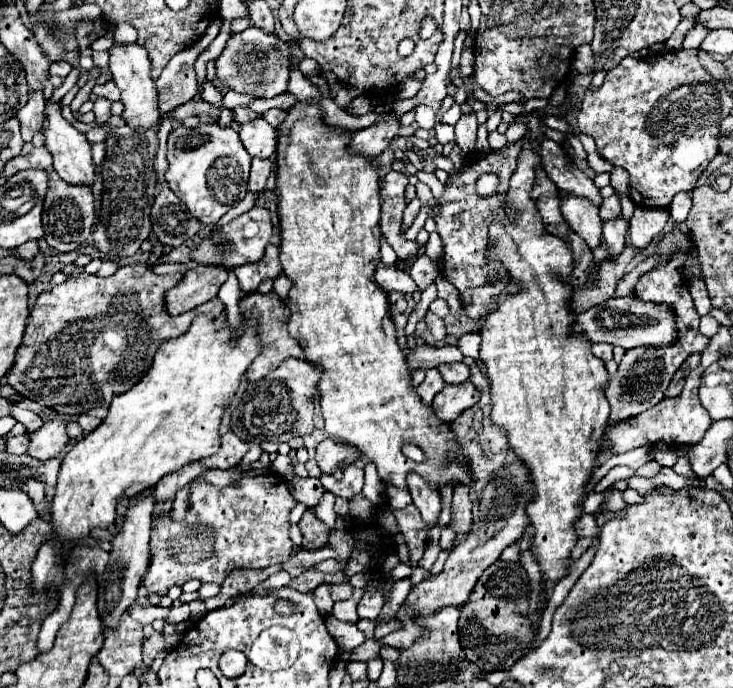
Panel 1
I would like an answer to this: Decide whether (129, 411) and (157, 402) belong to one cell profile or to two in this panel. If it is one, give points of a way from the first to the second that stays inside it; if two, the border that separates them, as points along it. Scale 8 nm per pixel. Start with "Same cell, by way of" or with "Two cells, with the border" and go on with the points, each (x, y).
Same cell, by way of (143, 411)

